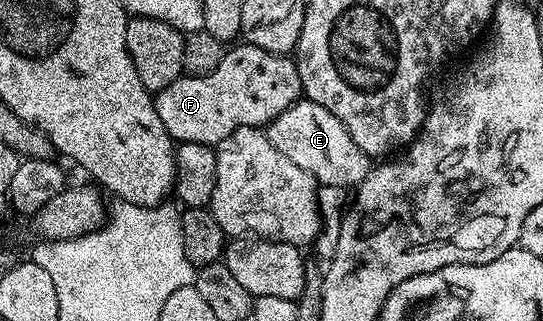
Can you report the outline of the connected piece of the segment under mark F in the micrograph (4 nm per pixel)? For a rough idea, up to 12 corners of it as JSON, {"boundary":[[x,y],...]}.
{"boundary":[[226,49],[156,91],[174,143],[216,148],[302,97],[292,57]]}

